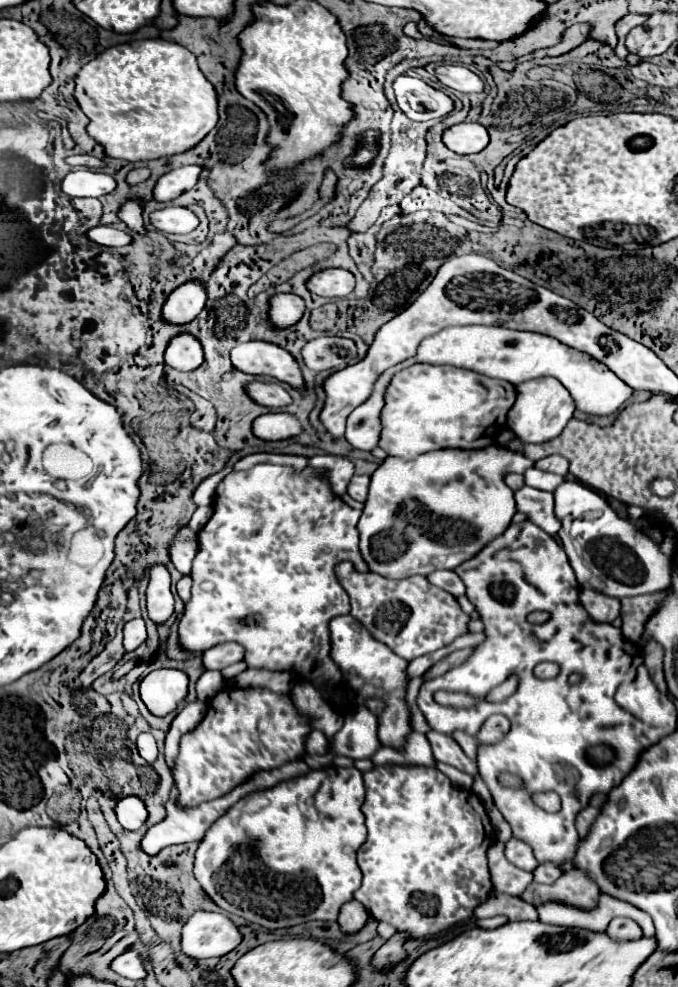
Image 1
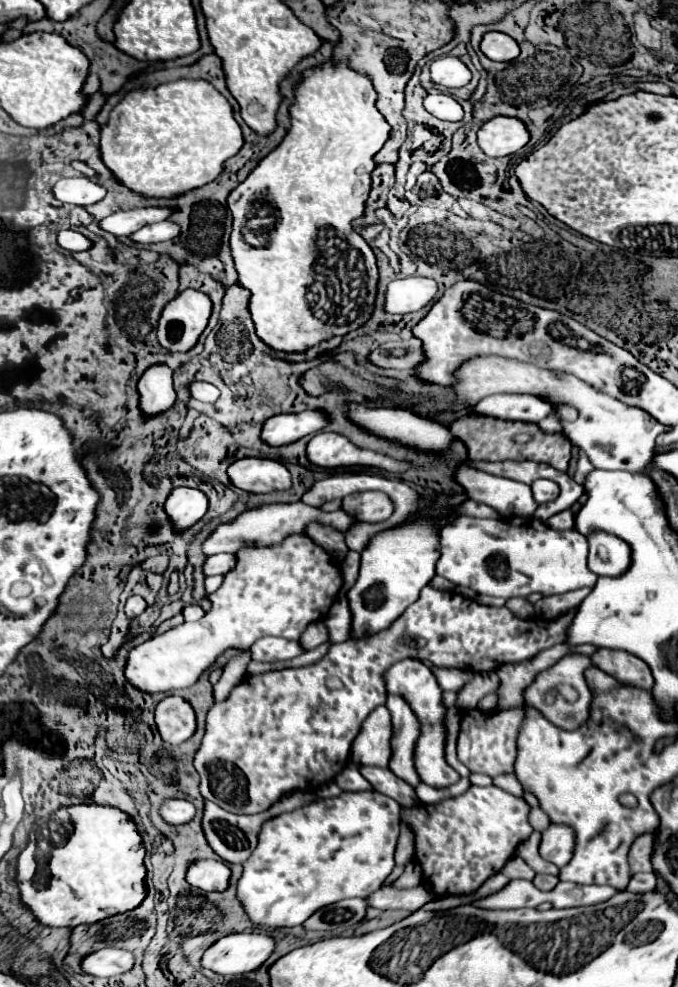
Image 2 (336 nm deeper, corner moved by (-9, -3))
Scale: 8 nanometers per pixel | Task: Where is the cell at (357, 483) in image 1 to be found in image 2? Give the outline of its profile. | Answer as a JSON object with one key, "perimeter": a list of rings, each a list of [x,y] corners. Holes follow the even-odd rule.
{"perimeter":[[[360,492],[350,494],[342,500],[342,510],[364,520],[364,522],[384,522],[392,516],[394,504],[384,492]]]}

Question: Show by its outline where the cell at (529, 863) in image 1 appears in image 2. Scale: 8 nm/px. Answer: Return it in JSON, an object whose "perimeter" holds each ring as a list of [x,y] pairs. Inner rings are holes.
{"perimeter":[[[550,824],[546,832],[542,832],[540,854],[558,868],[566,866],[574,856],[574,830],[566,828],[564,824]]]}

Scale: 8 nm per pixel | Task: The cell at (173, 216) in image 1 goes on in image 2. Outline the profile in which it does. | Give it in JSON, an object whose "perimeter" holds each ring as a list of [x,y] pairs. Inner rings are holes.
{"perimeter":[[[164,220],[164,222],[158,222],[158,224],[150,224],[150,226],[144,226],[140,228],[138,232],[130,234],[130,240],[136,242],[136,244],[158,244],[158,242],[166,242],[170,238],[174,238],[178,234],[178,224],[170,222],[170,220]]]}

